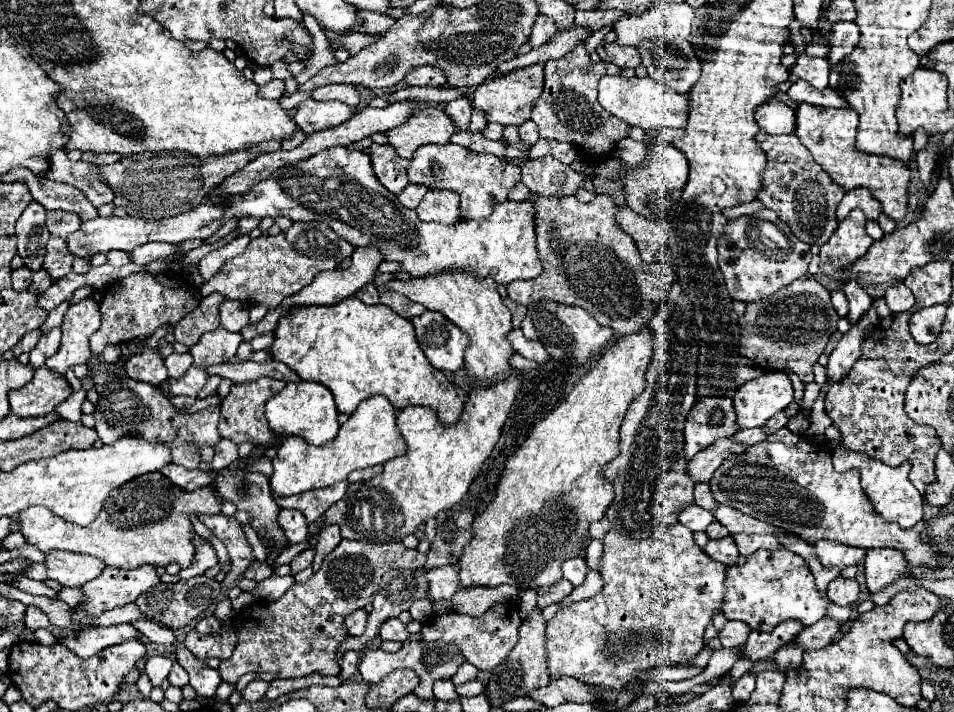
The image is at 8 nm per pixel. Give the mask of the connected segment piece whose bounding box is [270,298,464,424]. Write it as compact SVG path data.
M346 298L336 306L292 306L280 316L280 322L274 330L270 356L278 362L284 362L302 380L324 384L332 392L338 412L344 414L352 414L362 400L368 400L374 394L386 396L398 410L412 404L434 408L442 424L454 424L464 408L454 384L450 384L448 378L426 360L416 342L410 320L394 314L384 304L368 306L358 298Z

